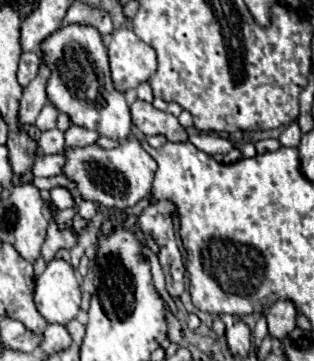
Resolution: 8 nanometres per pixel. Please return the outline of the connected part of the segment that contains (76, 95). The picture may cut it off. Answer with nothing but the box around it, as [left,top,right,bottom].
[42,24,132,140]

